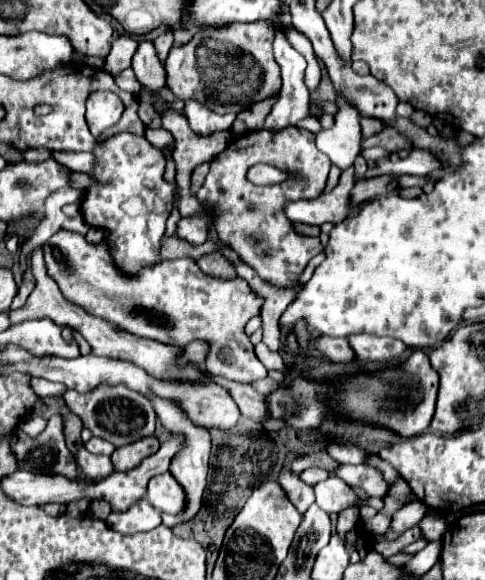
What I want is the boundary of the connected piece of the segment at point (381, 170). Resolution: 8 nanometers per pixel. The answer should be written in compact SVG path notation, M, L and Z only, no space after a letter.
M408 151L404 157L386 157L382 161L376 161L376 167L368 169L366 177L374 175L430 175L432 171L444 167L440 159L436 159L430 151Z

